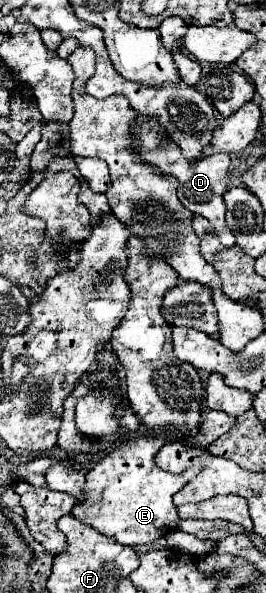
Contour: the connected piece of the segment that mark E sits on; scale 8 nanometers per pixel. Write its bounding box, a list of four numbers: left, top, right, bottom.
[71,432,201,546]

